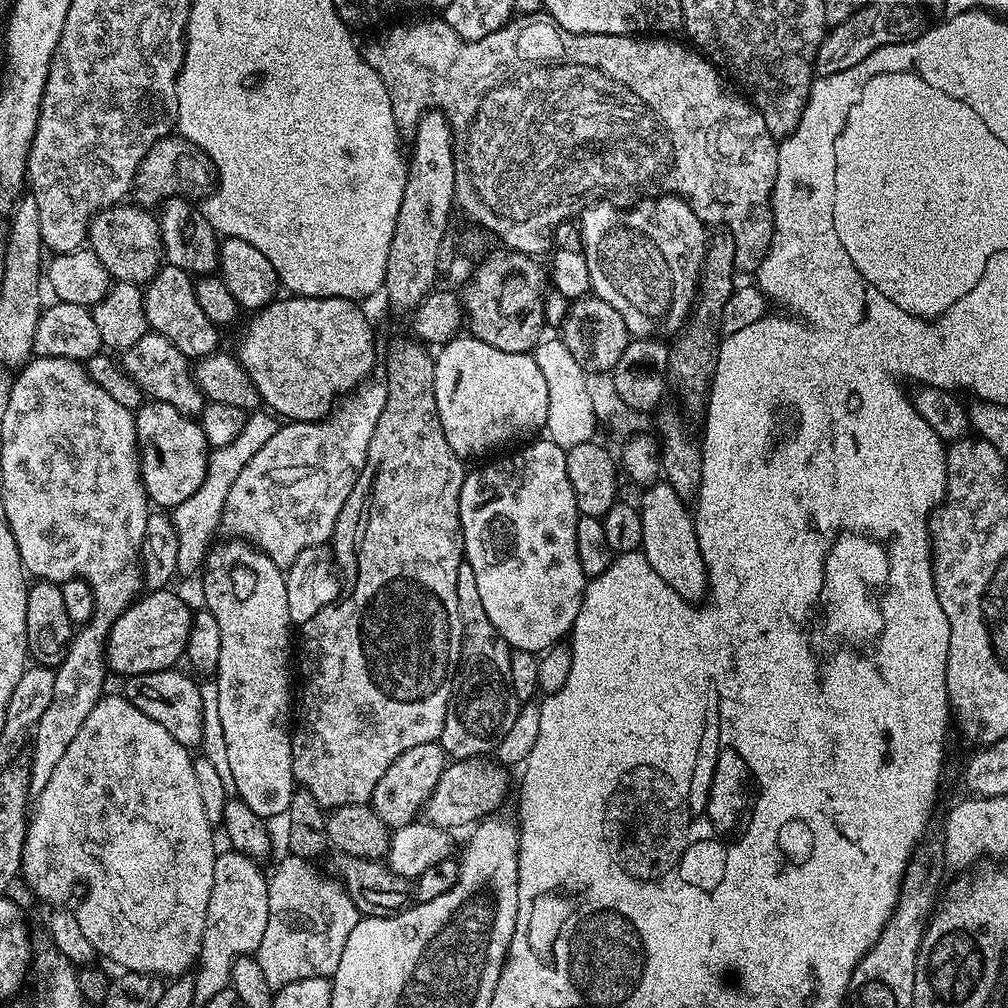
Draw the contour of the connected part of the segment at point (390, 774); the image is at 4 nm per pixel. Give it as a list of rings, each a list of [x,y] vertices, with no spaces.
[[[438,742],[422,743],[406,750],[390,764],[389,770],[378,780],[370,801],[372,809],[385,825],[394,830],[415,821],[423,811],[445,767],[446,753]]]

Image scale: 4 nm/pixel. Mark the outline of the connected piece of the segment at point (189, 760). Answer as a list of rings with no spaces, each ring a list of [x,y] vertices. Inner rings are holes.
[[[101,695],[99,704],[94,706],[94,710],[90,710],[90,714],[86,718],[86,722],[82,722],[82,730],[78,730],[78,734],[74,738],[74,742],[70,742],[70,746],[66,746],[66,754],[62,754],[62,762],[58,762],[58,766],[54,766],[54,774],[50,774],[50,782],[46,782],[46,790],[42,790],[42,794],[35,797],[34,811],[31,813],[28,821],[28,837],[24,840],[24,862],[22,865],[23,875],[28,875],[28,884],[41,896],[44,900],[49,900],[49,905],[60,906],[65,903],[67,896],[80,896],[80,901],[74,905],[74,911],[78,918],[78,926],[82,930],[82,934],[86,938],[90,938],[90,942],[95,946],[97,953],[101,957],[104,956],[108,960],[113,960],[116,964],[122,964],[121,967],[130,972],[144,972],[151,976],[161,978],[175,978],[185,975],[197,963],[197,956],[200,952],[203,940],[203,930],[206,926],[207,907],[210,901],[211,887],[214,886],[214,864],[218,855],[218,847],[212,841],[213,825],[209,824],[206,813],[202,806],[202,797],[198,790],[198,779],[195,777],[195,766],[193,764],[194,756],[189,749],[184,748],[177,740],[166,730],[166,726],[162,726],[158,722],[154,722],[154,718],[146,718],[146,714],[142,714],[142,710],[138,710],[135,706],[128,703],[123,695],[108,696]]]

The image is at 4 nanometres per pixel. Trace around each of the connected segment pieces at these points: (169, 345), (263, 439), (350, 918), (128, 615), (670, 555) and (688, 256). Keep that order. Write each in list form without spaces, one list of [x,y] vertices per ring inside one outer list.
[[[151,330],[142,334],[142,338],[138,338],[138,342],[134,342],[134,346],[130,346],[123,352],[122,367],[124,373],[140,387],[148,400],[166,402],[166,406],[174,406],[174,410],[178,410],[182,416],[196,418],[203,412],[206,399],[196,381],[193,365],[190,363],[189,357],[184,356],[182,350],[178,350],[178,346],[174,346],[174,342],[170,342],[170,338],[162,338],[162,334]]]
[[[263,411],[251,413],[244,422],[242,430],[233,442],[224,447],[213,449],[208,457],[208,469],[206,478],[186,502],[182,502],[177,508],[171,509],[170,517],[174,530],[178,536],[178,564],[177,573],[182,577],[192,576],[201,571],[204,567],[204,557],[207,556],[210,545],[213,543],[216,528],[221,527],[224,519],[224,507],[226,506],[226,494],[230,494],[230,486],[234,486],[234,480],[238,474],[258,454],[262,448],[277,432],[279,423],[277,419],[269,413],[262,414]]]
[[[285,855],[285,860],[270,872],[268,880],[269,917],[267,919],[266,934],[262,937],[254,957],[266,976],[266,982],[273,990],[285,988],[306,978],[322,976],[331,978],[338,970],[338,962],[342,958],[342,946],[346,946],[346,938],[350,938],[350,930],[362,919],[361,909],[350,898],[339,879],[331,875],[319,876],[311,863],[302,857]]]
[[[167,587],[156,591],[145,591],[139,598],[133,600],[132,605],[121,614],[110,630],[108,642],[104,645],[104,659],[107,667],[111,671],[113,668],[120,678],[176,668],[179,665],[179,660],[182,660],[185,655],[194,612],[193,609],[188,609],[187,602],[178,593],[170,591]]]
[[[665,482],[651,483],[643,492],[644,505],[639,505],[638,508],[641,518],[639,547],[650,566],[654,566],[654,570],[679,596],[689,602],[703,601],[710,592],[708,567],[700,553],[694,516],[689,505]]]
[[[656,194],[653,200],[644,200],[633,208],[595,204],[585,207],[578,220],[590,274],[591,295],[602,298],[602,302],[610,302],[610,306],[622,314],[633,337],[656,338],[662,334],[659,332],[679,333],[696,300],[706,245],[706,225],[679,194]]]

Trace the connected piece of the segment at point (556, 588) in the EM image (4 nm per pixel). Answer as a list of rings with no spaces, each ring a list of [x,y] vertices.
[[[543,438],[522,449],[510,458],[492,460],[474,471],[472,469],[465,475],[462,492],[459,495],[459,520],[463,532],[465,563],[468,563],[477,579],[478,594],[481,595],[482,606],[485,607],[486,616],[494,622],[494,630],[508,643],[509,648],[518,651],[528,651],[535,654],[559,645],[571,633],[574,622],[578,618],[578,610],[582,606],[584,585],[586,577],[582,570],[582,562],[578,558],[578,522],[581,511],[576,505],[574,488],[570,486],[570,474],[566,474],[566,450],[551,438]]]

